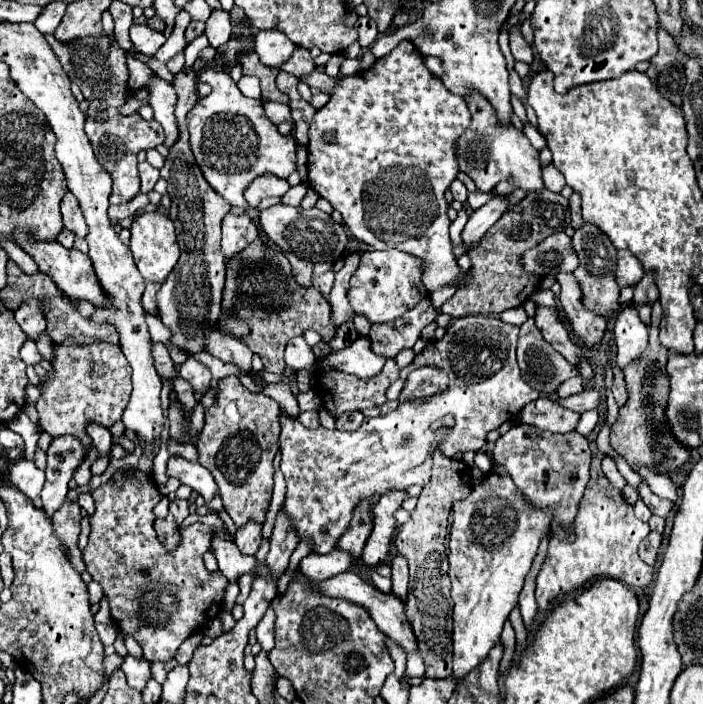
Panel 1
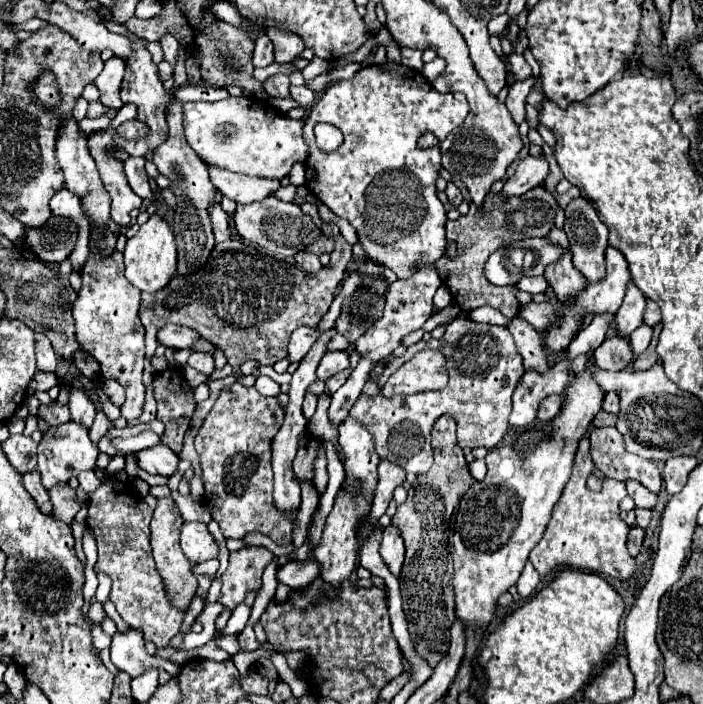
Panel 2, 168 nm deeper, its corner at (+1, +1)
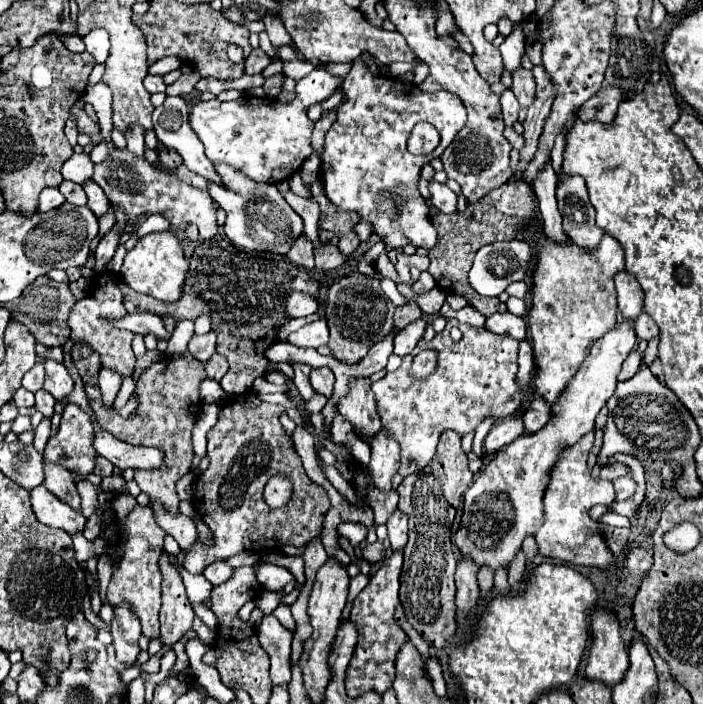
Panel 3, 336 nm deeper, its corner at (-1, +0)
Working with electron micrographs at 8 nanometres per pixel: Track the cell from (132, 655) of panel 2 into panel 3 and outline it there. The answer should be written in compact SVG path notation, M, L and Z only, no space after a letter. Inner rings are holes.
M122 604L114 610L114 620L110 626L110 632L114 636L114 650L116 650L116 658L120 664L124 666L134 666L140 654L140 646L138 646L138 638L142 636L140 632L140 622L138 616L132 612L132 608L128 604Z

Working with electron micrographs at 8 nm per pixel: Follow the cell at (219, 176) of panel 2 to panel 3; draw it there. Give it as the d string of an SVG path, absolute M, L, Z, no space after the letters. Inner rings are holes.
M168 96L162 106L154 108L152 122L156 138L166 148L174 148L192 172L204 176L214 184L222 184L220 174L204 154L202 142L188 124L188 104L182 96Z

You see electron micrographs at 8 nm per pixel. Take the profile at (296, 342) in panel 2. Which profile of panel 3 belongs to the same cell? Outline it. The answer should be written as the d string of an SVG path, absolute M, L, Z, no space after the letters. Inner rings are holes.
M324 318L302 326L300 330L292 332L288 338L290 344L302 346L302 348L318 348L322 344L328 344L328 324Z

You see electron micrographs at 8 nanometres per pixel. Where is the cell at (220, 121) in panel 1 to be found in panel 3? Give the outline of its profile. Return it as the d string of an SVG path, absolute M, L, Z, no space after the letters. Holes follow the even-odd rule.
M314 68L298 82L296 98L290 104L256 96L242 96L232 102L198 102L190 110L190 126L196 130L196 136L206 148L206 156L214 164L228 164L254 182L278 184L300 170L302 162L314 152L314 122L306 116L306 108L330 98L340 84L340 76L330 74L326 68Z

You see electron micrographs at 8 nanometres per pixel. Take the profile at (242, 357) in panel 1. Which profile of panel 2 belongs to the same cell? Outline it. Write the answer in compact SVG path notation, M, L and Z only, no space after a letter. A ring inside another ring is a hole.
M164 325L158 329L156 339L164 347L184 349L184 347L192 347L198 341L198 333L182 325Z

